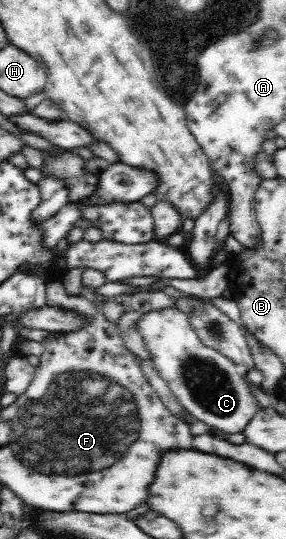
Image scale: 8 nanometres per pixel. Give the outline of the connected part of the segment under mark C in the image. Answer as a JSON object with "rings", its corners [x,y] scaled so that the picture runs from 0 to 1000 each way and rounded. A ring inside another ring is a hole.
{"rings":[[[598,568],[594,571],[503,581],[483,592],[472,607],[524,651],[524,666],[538,685],[591,712],[598,727],[654,766],[741,794],[773,796],[773,801],[787,805],[846,803],[864,794],[867,783],[902,766],[902,753],[892,738],[867,724],[871,707],[857,690],[776,655],[724,644],[692,627],[640,575]]]}

